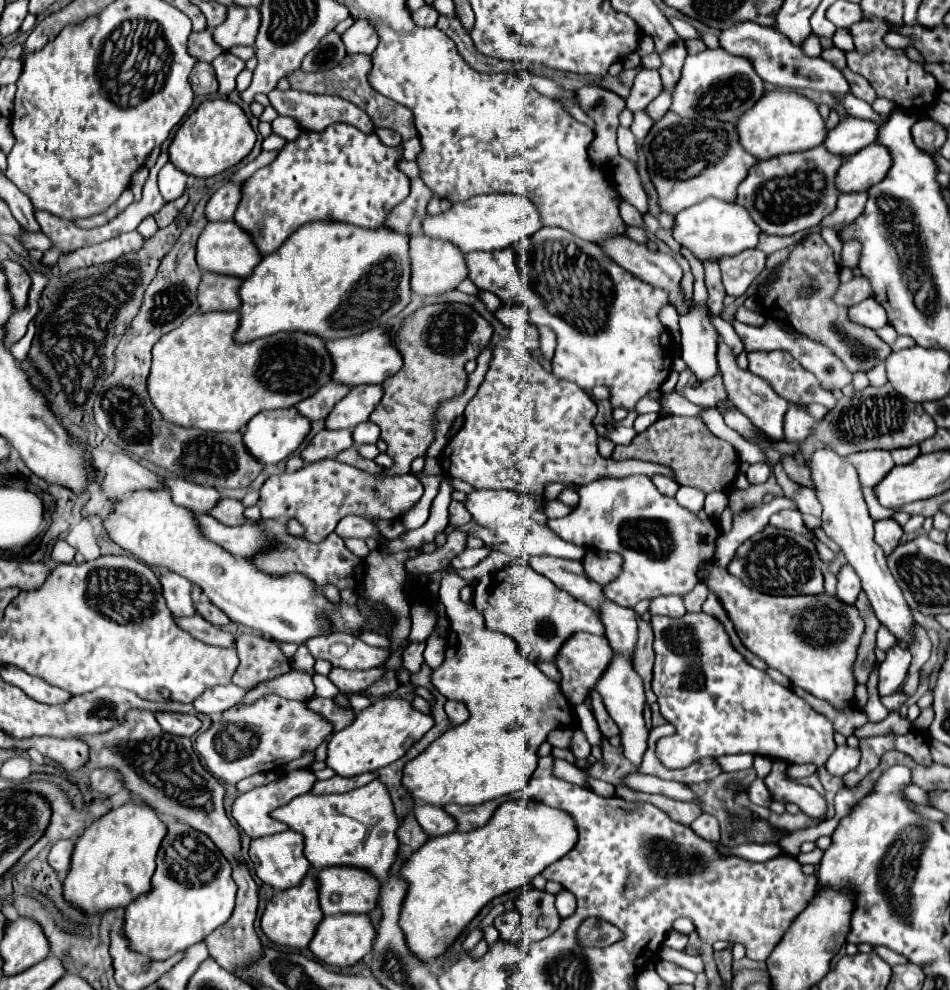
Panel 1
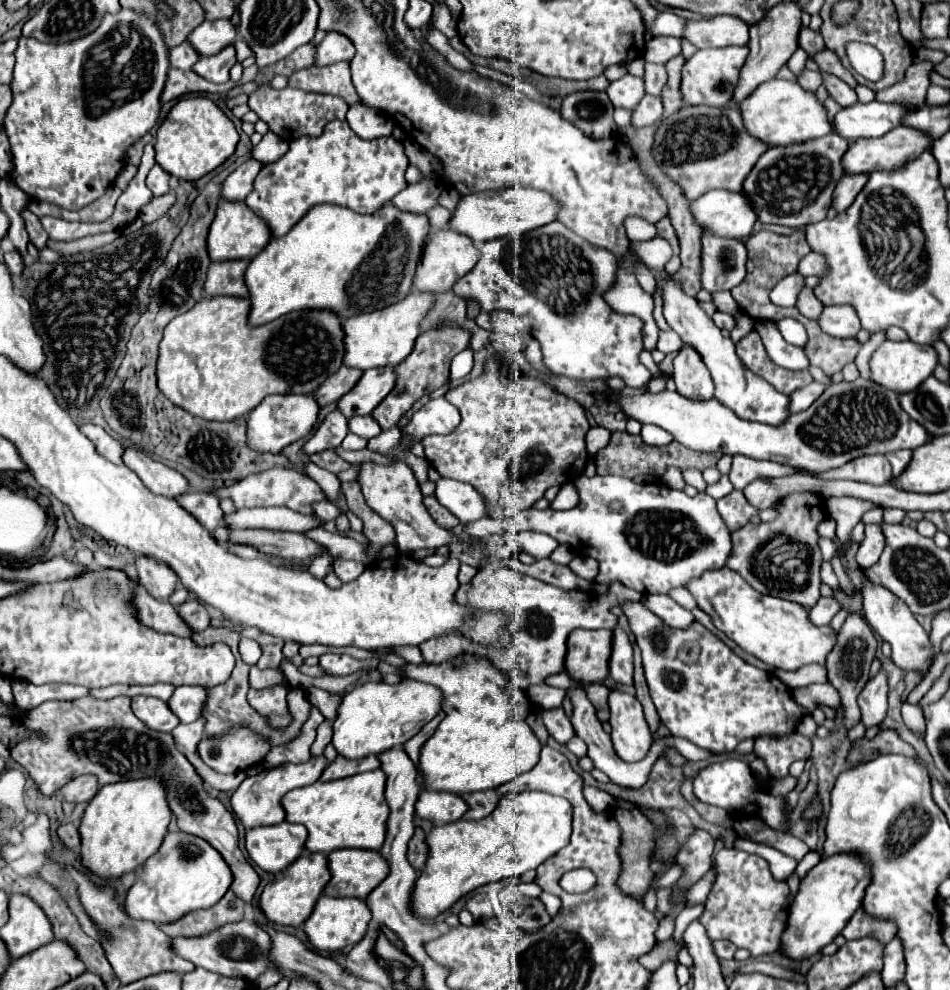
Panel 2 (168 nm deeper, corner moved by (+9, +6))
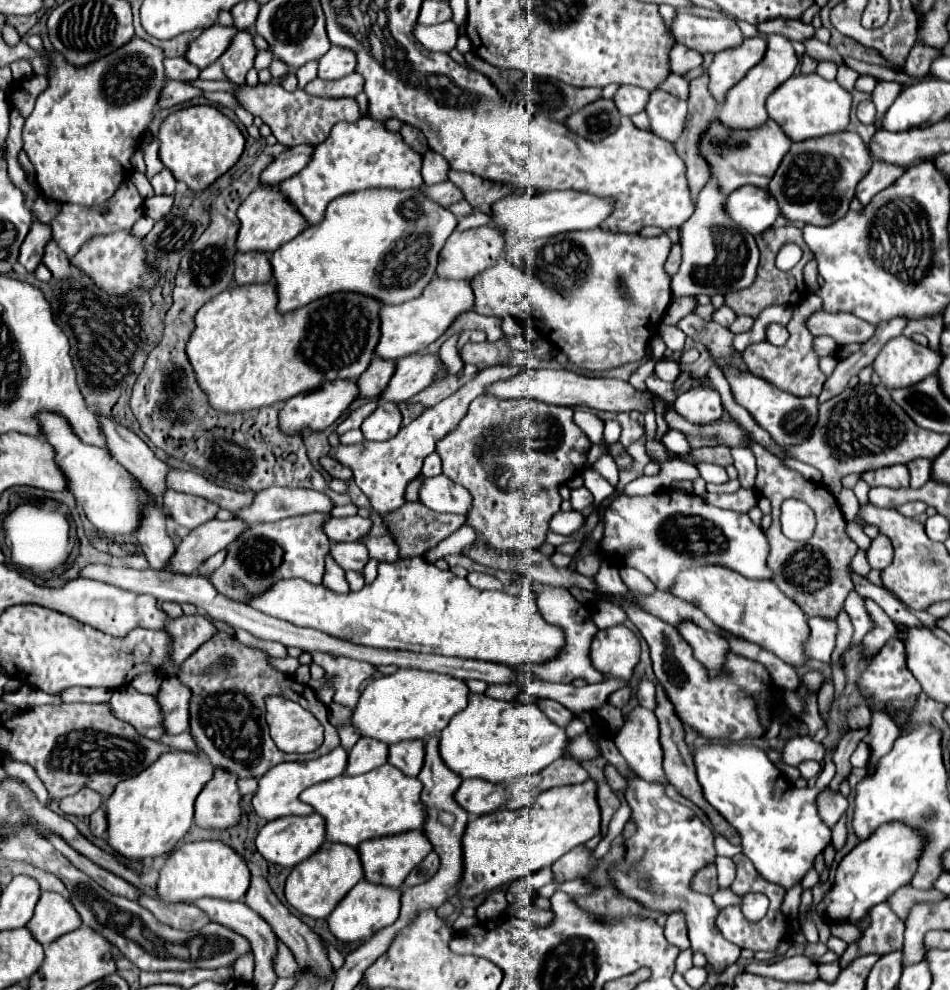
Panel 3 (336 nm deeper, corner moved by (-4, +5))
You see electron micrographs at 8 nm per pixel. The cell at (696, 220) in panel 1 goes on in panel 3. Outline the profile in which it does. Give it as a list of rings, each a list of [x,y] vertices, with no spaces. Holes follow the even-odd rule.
[[[753,185],[739,187],[727,195],[723,211],[737,225],[753,235],[769,229],[779,217],[775,199],[765,189],[755,189]]]

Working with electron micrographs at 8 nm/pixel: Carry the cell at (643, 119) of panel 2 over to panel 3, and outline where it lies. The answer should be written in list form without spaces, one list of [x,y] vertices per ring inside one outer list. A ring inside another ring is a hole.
[[[655,89],[645,107],[645,113],[651,121],[651,131],[667,141],[675,141],[683,129],[683,121],[687,117],[687,101]]]

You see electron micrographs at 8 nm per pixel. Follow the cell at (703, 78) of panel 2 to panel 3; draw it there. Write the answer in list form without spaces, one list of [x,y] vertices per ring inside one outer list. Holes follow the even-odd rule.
[[[763,37],[745,39],[743,45],[731,47],[715,53],[713,63],[707,67],[709,73],[709,91],[717,105],[725,101],[725,95],[731,87],[735,87],[751,67],[755,67],[767,51],[767,43]]]

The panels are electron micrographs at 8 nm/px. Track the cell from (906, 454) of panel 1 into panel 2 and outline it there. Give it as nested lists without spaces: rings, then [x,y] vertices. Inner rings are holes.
[[[898,450],[898,452],[890,452],[886,454],[894,476],[900,476],[904,472],[904,468],[908,466],[908,462],[912,460],[912,450]]]

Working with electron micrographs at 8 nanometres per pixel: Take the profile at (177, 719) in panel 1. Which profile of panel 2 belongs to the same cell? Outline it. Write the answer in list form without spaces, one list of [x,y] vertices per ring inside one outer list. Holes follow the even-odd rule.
[[[134,696],[132,710],[148,728],[154,728],[156,732],[172,732],[178,726],[178,718],[170,712],[168,704],[158,698]]]

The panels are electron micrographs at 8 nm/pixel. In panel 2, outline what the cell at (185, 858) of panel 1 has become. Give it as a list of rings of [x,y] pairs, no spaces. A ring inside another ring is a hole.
[[[170,832],[160,850],[142,868],[136,868],[136,884],[128,892],[126,912],[136,920],[150,920],[154,924],[174,922],[192,910],[214,906],[228,892],[232,880],[230,866],[208,842],[192,834]]]

